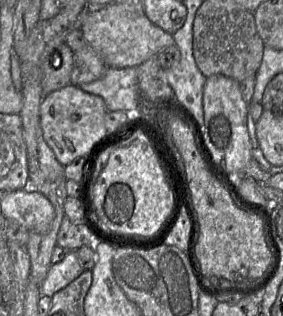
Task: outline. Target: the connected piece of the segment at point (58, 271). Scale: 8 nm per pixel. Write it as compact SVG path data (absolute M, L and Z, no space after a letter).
M68 251L61 262L50 266L46 278L40 285L41 295L52 297L80 276L83 271L85 270L78 261L76 251Z

